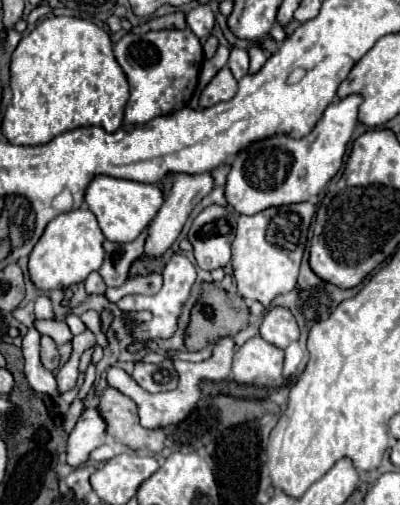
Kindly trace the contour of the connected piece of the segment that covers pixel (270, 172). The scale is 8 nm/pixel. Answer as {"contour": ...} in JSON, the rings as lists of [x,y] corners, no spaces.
{"contour":[[[349,95],[335,101],[337,103],[331,103],[325,109],[323,119],[307,137],[293,139],[279,133],[275,137],[251,143],[243,151],[235,153],[225,183],[227,205],[239,215],[255,215],[269,207],[301,203],[315,197],[343,165],[343,155],[359,123],[357,111],[363,97]]]}

